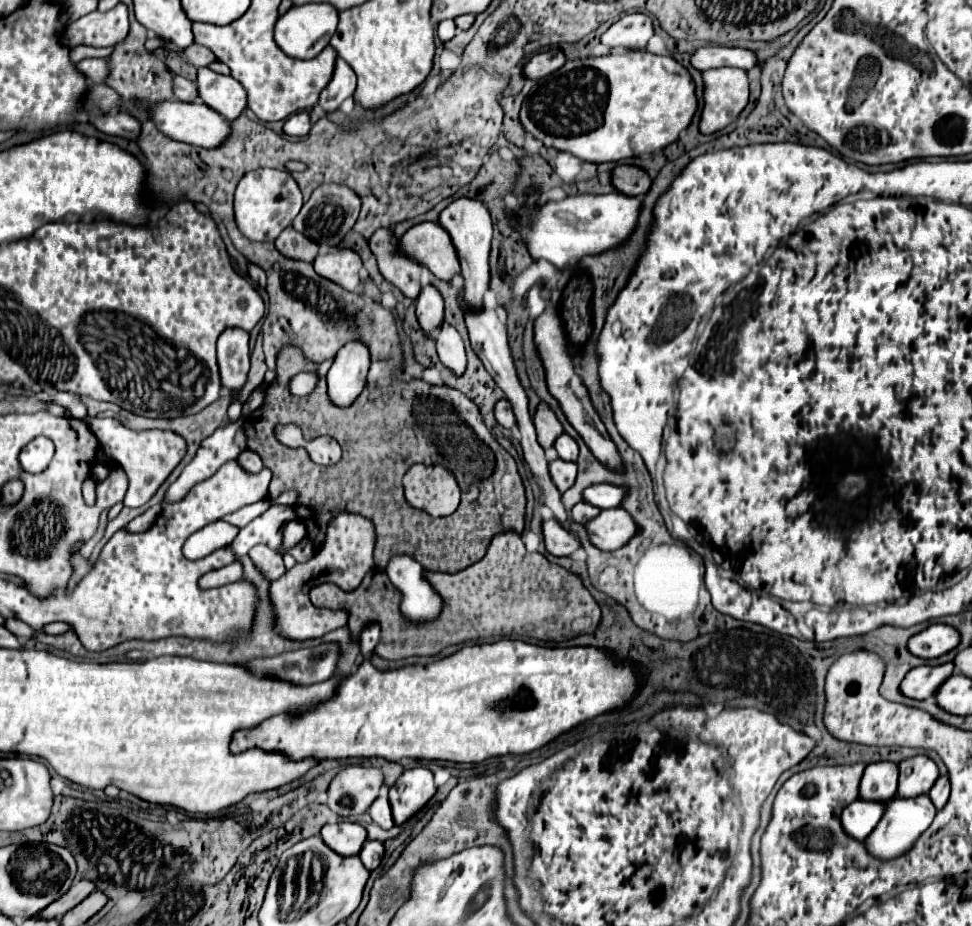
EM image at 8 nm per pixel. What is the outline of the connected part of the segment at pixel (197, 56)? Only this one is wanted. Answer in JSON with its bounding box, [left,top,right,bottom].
[182,45,216,67]

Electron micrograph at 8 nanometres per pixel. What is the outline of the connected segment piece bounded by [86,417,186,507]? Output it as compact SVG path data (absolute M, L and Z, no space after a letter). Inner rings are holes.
M88 417L86 423L90 423L90 429L98 435L102 443L102 451L118 463L126 475L128 475L128 491L124 497L126 507L140 507L144 505L156 489L162 485L162 481L170 475L170 471L180 463L180 459L186 453L186 441L180 435L174 435L174 431L162 431L162 429L148 429L148 431L132 431L124 427L118 419L92 419Z

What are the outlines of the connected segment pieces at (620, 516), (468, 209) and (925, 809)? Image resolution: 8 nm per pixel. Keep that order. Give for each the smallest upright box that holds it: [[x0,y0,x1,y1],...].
[[586,507,638,551],[440,197,492,311],[864,795,936,861]]

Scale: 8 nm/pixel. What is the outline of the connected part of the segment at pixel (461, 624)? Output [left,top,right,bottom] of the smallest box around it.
[310,533,602,659]

